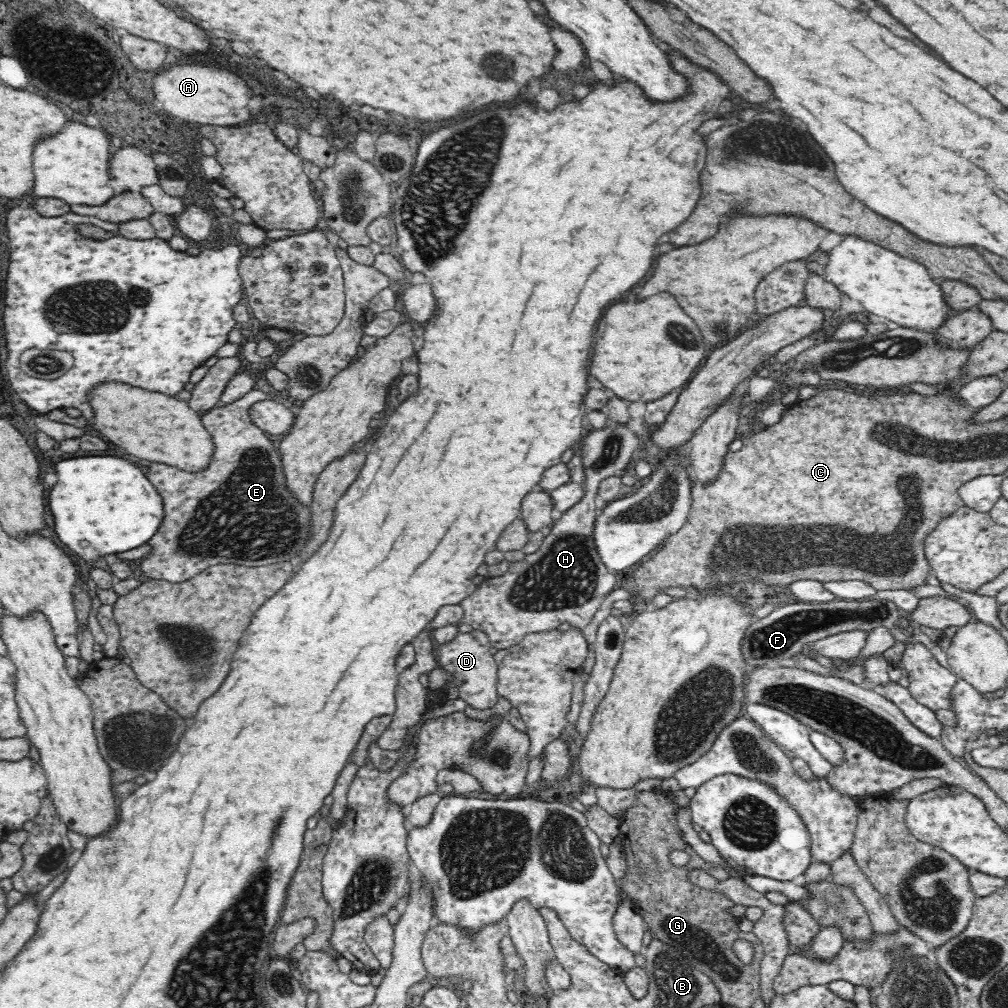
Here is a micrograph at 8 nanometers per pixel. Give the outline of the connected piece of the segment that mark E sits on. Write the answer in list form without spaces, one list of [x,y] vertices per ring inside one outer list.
[[[252,389],[246,393],[243,397],[232,402],[232,404],[223,404],[211,408],[212,410],[201,413],[201,421],[206,429],[206,432],[210,435],[211,442],[213,442],[213,451],[211,452],[208,464],[197,471],[186,471],[186,469],[180,469],[174,467],[174,465],[168,465],[156,461],[150,461],[150,464],[142,470],[146,472],[146,478],[156,486],[156,490],[160,492],[162,496],[162,502],[164,502],[164,518],[160,522],[160,528],[156,532],[156,536],[152,536],[146,544],[149,549],[148,554],[138,559],[138,570],[142,576],[150,579],[162,579],[168,583],[181,583],[188,580],[193,576],[196,576],[199,572],[205,570],[205,568],[218,565],[218,564],[236,564],[248,567],[254,567],[257,565],[267,565],[271,562],[284,562],[292,561],[299,550],[305,545],[306,539],[309,537],[309,518],[310,511],[308,506],[302,506],[294,497],[293,494],[285,487],[285,480],[283,479],[282,463],[280,458],[280,452],[274,450],[274,446],[270,443],[270,440],[262,433],[257,426],[254,426],[253,422],[248,419],[248,410],[251,404],[257,403],[259,400],[271,398],[272,394],[267,394],[259,389]]]

